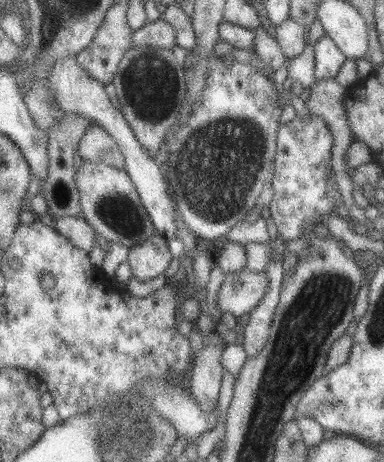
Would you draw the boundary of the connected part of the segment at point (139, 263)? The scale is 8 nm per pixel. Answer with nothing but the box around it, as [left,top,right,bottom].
[128,236,172,282]

